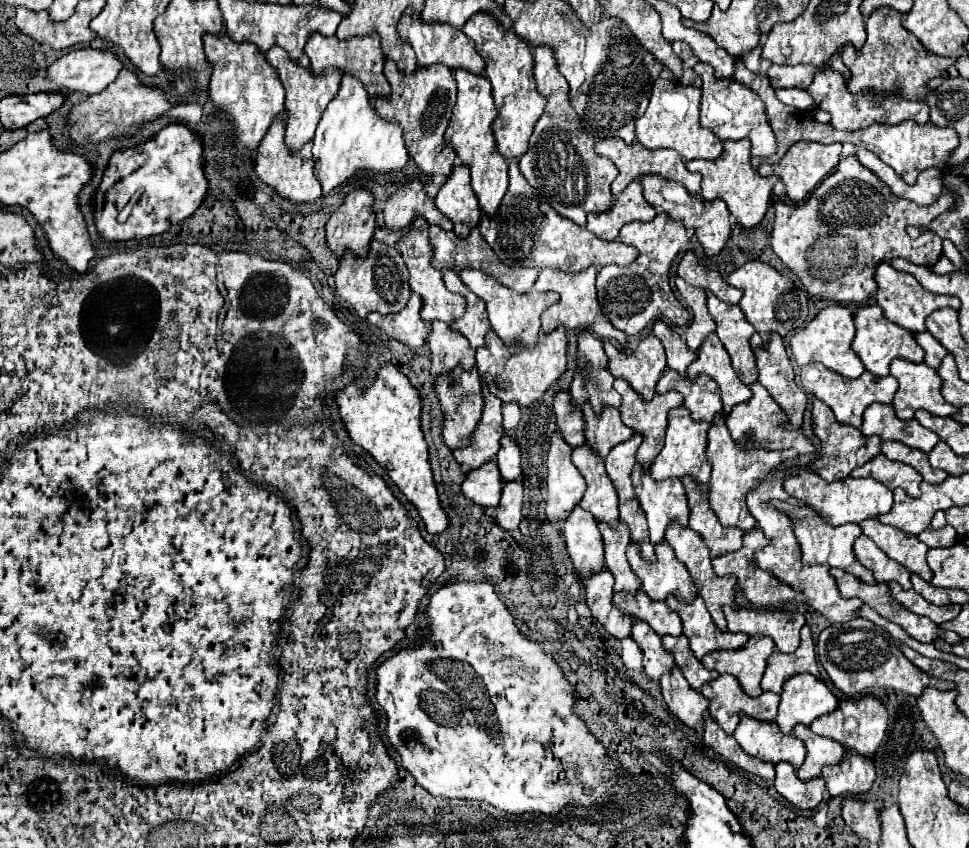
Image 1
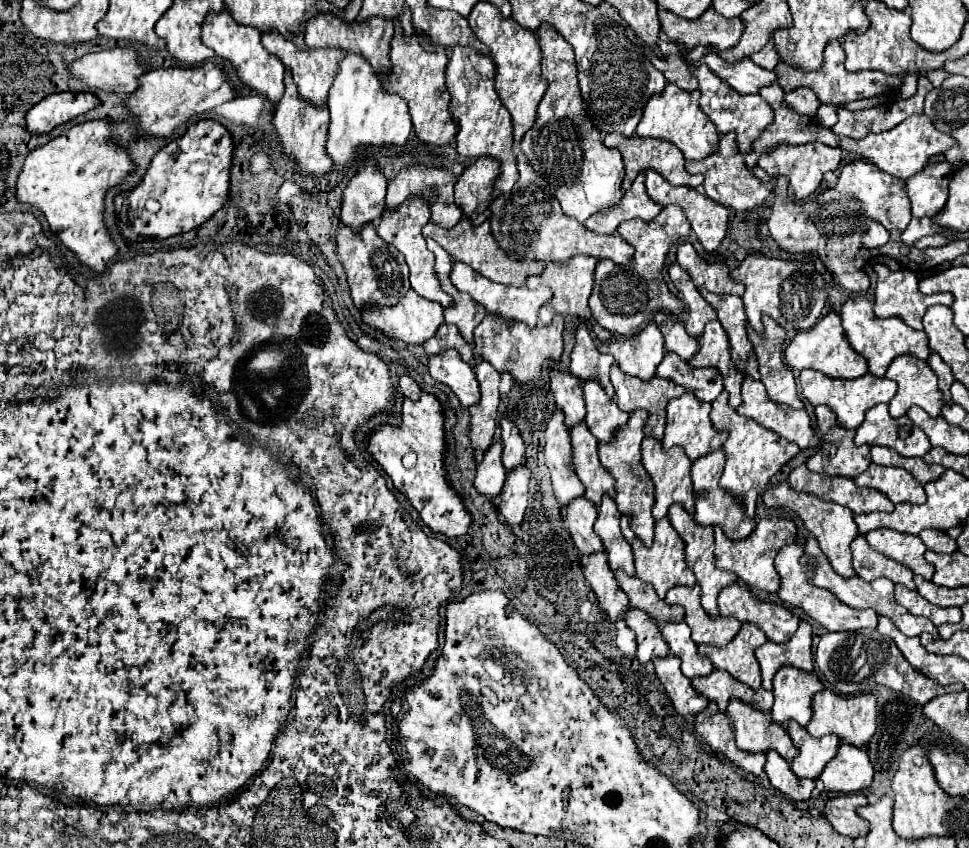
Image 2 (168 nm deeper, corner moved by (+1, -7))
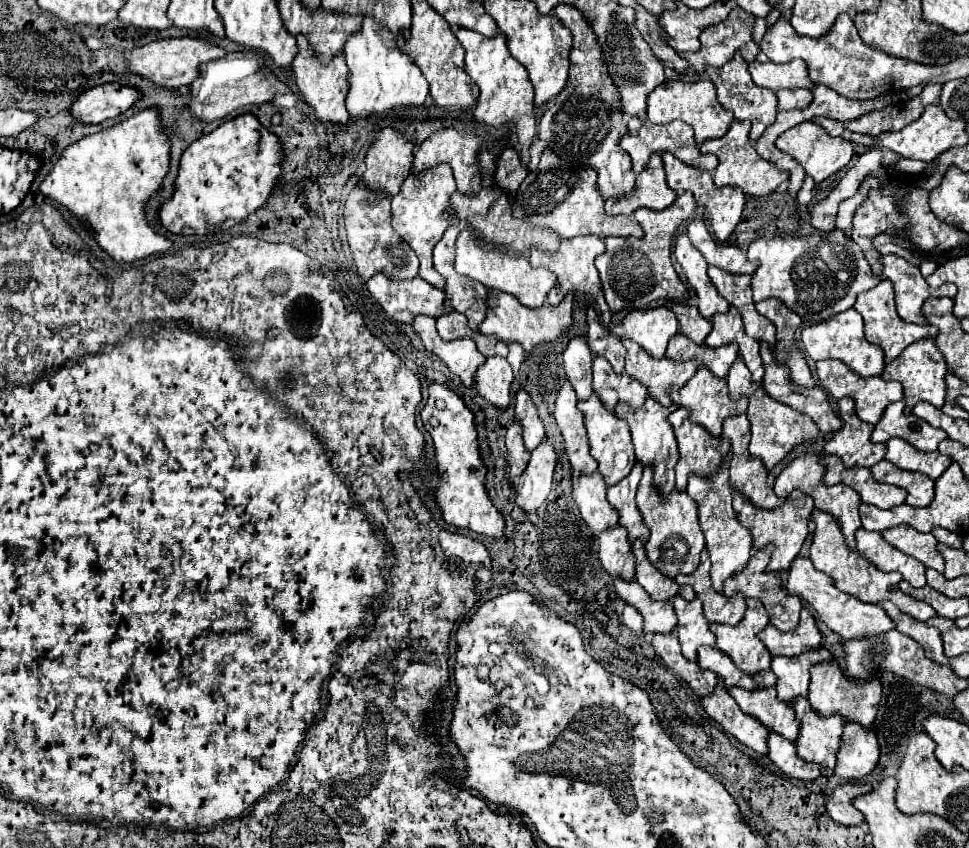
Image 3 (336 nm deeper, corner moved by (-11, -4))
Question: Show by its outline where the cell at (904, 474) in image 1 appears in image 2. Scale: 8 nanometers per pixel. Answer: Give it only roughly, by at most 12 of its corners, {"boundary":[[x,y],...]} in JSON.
{"boundary":[[871,464],[855,484],[897,502],[925,502],[921,482],[903,468]]}

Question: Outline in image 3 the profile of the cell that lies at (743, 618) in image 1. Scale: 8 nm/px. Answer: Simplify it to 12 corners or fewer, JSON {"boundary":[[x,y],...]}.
{"boundary":[[773,545],[753,551],[749,565],[725,581],[723,593],[755,597],[771,623],[799,623],[801,599],[767,571]]}

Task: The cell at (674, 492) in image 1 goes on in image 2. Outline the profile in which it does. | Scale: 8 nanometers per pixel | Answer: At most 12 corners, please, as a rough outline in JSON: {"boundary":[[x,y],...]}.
{"boundary":[[643,440],[641,464],[655,484],[653,518],[671,504],[695,512],[691,462],[681,448]]}

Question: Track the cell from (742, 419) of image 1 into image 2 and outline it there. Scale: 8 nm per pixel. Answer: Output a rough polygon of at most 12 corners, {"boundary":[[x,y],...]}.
{"boundary":[[743,380],[741,416],[801,450],[815,444],[805,410],[767,398],[757,380]]}

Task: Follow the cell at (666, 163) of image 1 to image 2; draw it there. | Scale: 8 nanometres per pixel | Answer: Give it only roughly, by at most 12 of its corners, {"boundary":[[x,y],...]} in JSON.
{"boundary":[[603,138],[625,164],[623,192],[635,176],[655,170],[673,186],[697,188],[703,176],[685,172],[683,154],[653,138]]}

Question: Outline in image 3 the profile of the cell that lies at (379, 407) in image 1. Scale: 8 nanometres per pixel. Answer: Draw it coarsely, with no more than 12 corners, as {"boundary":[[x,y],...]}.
{"boundary":[[447,385],[421,411],[443,519],[503,537],[473,413]]}

